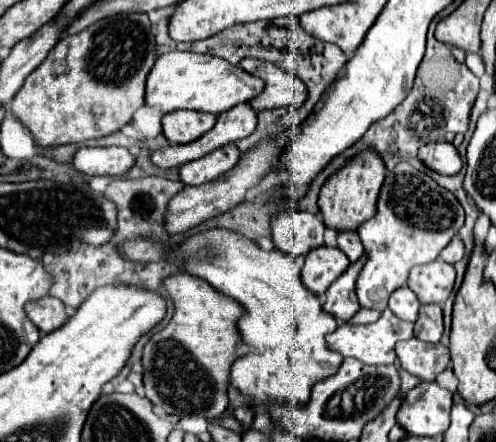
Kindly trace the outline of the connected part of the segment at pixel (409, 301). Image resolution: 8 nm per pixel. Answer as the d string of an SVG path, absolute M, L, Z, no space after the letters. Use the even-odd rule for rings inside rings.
M401 287L397 291L393 291L391 299L389 299L389 309L399 317L399 319L405 319L405 321L415 321L417 319L417 313L419 313L419 299L417 295L413 295L413 291L409 291L409 287Z

